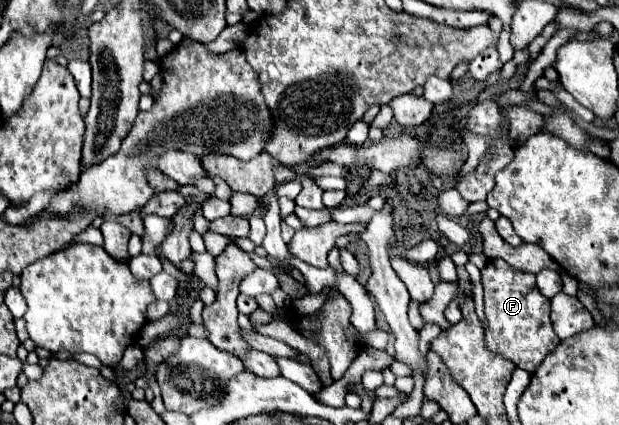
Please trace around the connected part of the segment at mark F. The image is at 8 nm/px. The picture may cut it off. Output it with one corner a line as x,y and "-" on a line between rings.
488,260
482,268
482,286
484,286
484,312
486,312
486,348
512,360
518,368
534,372
542,364
544,356
554,352
560,344
552,322
550,322
550,300
540,294
536,288
534,274
524,274
514,270
504,260

